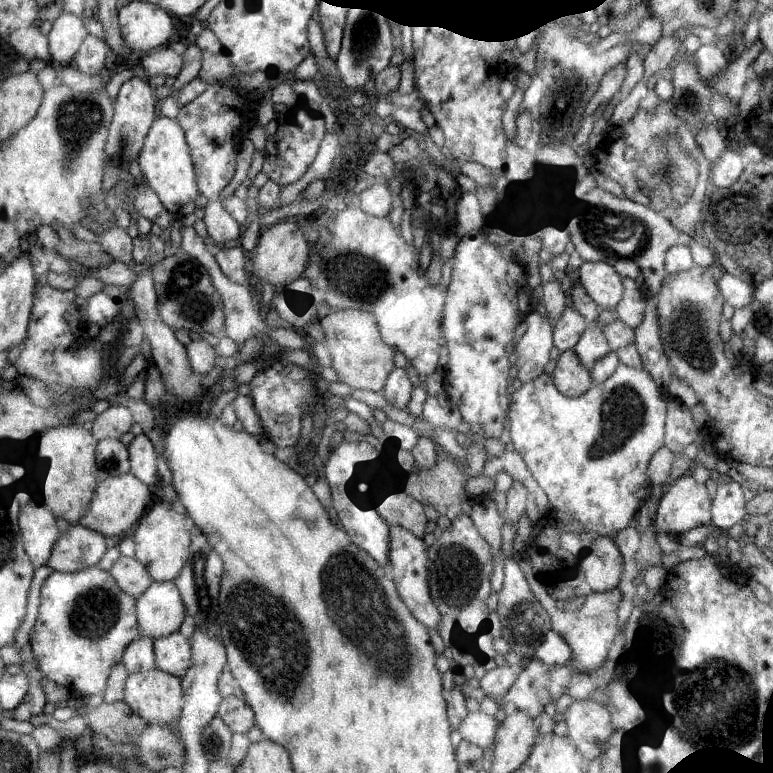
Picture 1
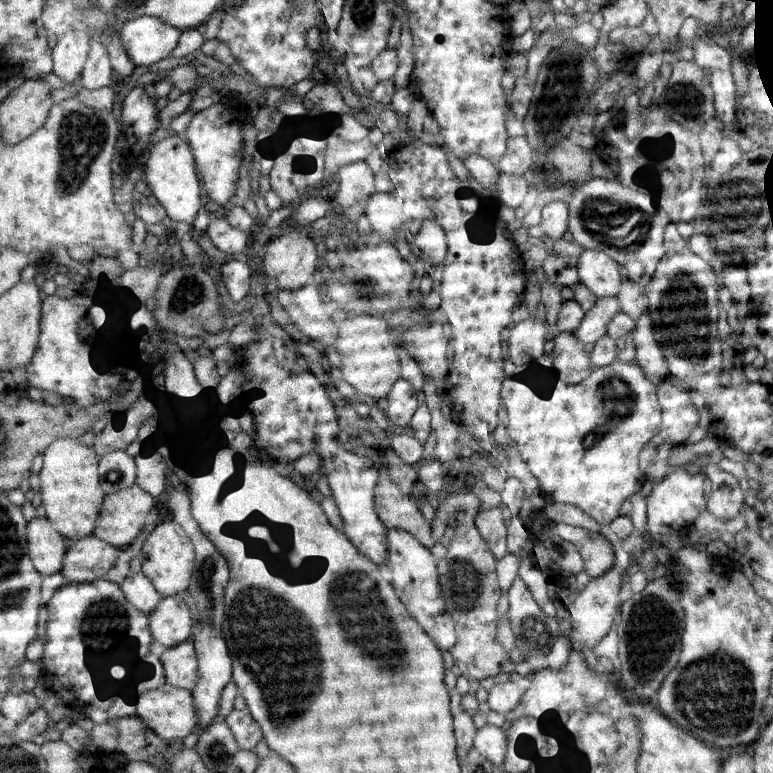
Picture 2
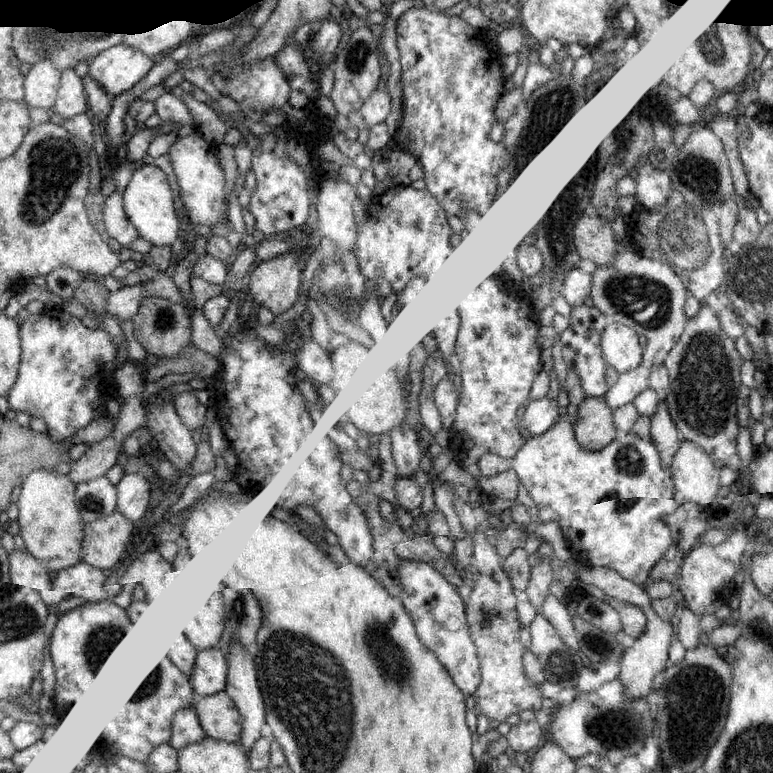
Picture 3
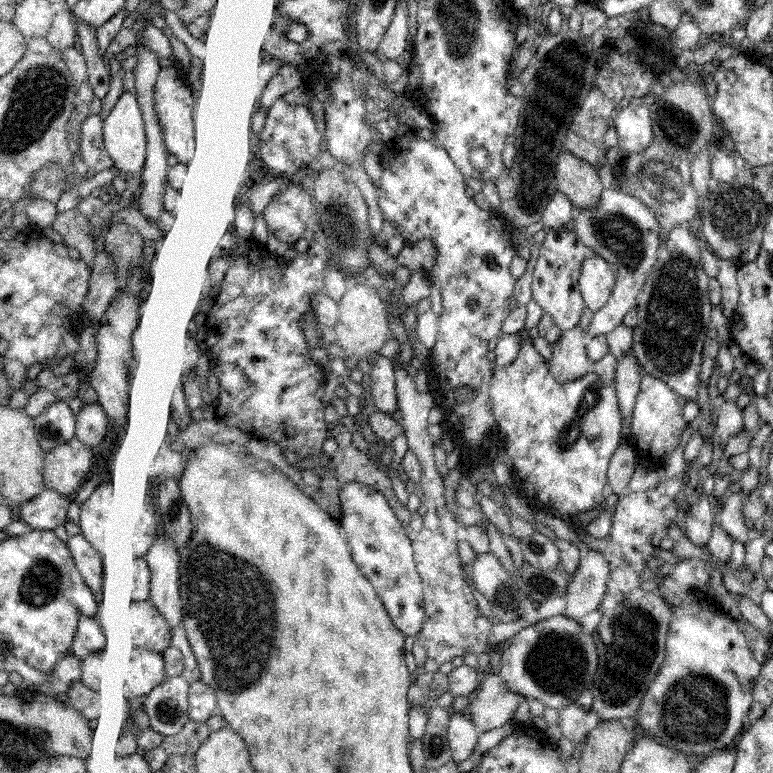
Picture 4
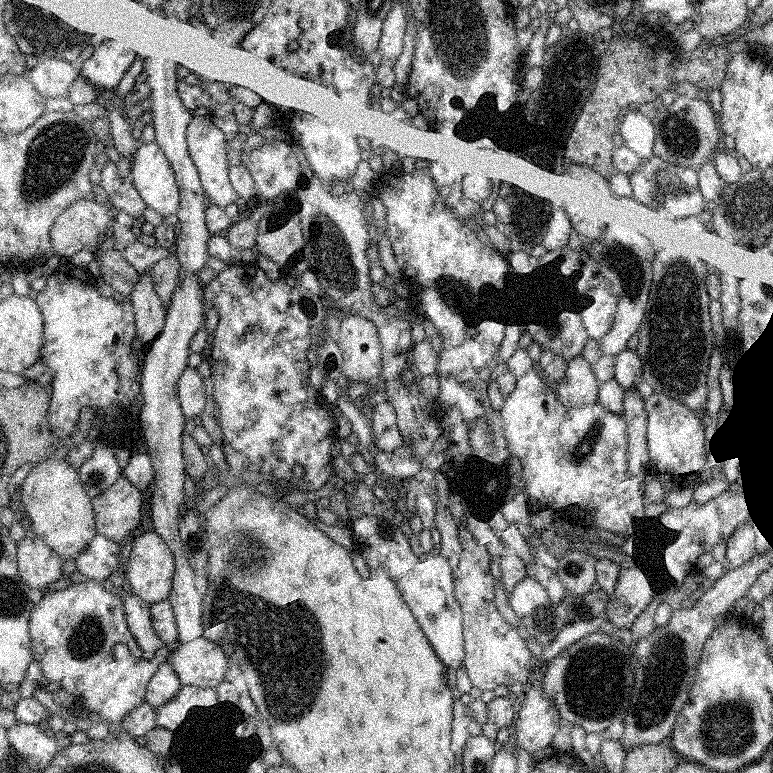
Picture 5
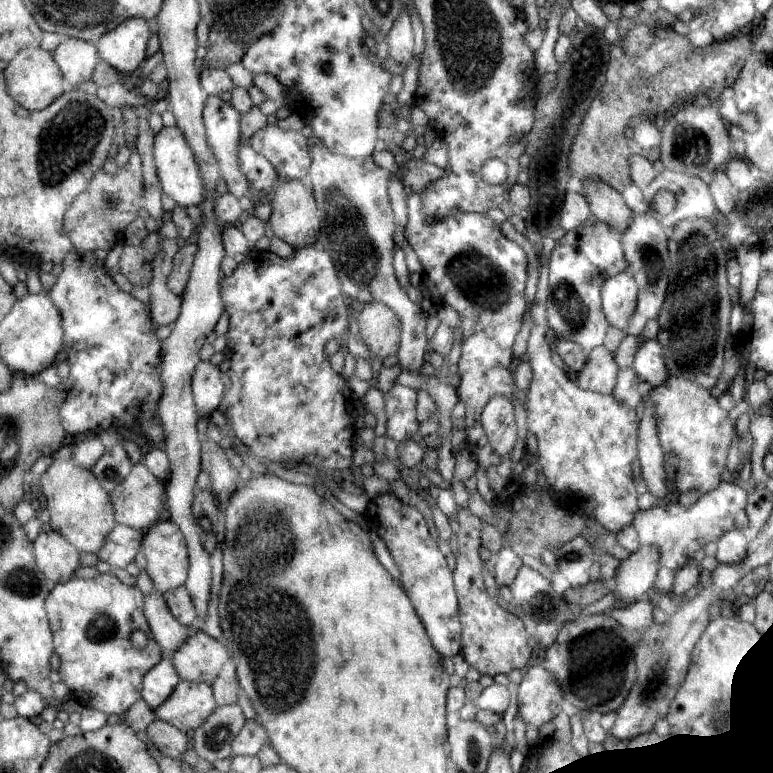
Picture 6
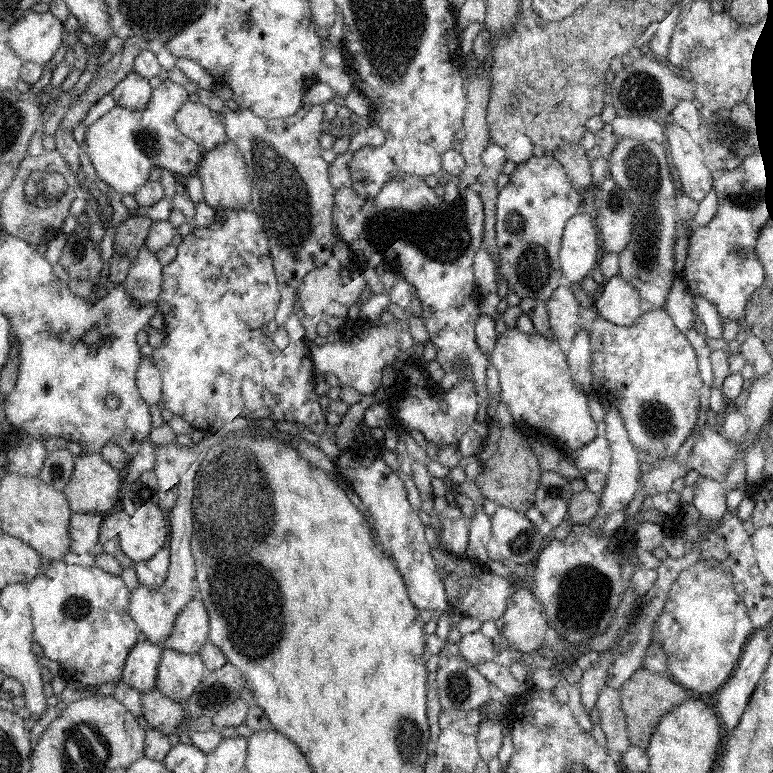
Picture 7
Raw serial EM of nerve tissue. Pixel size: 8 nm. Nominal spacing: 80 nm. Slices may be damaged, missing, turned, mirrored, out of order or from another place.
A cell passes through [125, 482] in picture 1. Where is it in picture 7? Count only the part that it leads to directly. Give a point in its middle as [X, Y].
[96, 486]

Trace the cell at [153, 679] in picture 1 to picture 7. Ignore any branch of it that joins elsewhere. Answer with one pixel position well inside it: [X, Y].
[181, 674]

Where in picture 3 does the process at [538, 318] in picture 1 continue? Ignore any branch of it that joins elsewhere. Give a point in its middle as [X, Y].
[541, 414]

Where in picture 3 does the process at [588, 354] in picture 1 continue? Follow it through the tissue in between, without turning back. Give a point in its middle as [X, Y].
[647, 295]

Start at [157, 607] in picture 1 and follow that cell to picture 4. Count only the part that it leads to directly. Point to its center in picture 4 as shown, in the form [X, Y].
[138, 587]

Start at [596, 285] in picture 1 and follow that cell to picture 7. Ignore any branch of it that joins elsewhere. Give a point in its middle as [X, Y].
[578, 254]

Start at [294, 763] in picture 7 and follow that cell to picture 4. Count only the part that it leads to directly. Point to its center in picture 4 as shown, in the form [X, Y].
[223, 765]

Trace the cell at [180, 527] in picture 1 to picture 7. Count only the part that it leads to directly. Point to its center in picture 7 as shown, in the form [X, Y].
[144, 530]

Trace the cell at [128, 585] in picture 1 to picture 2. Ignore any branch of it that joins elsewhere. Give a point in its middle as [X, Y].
[140, 592]

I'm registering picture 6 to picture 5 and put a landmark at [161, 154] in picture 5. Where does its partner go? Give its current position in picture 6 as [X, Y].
[177, 139]

